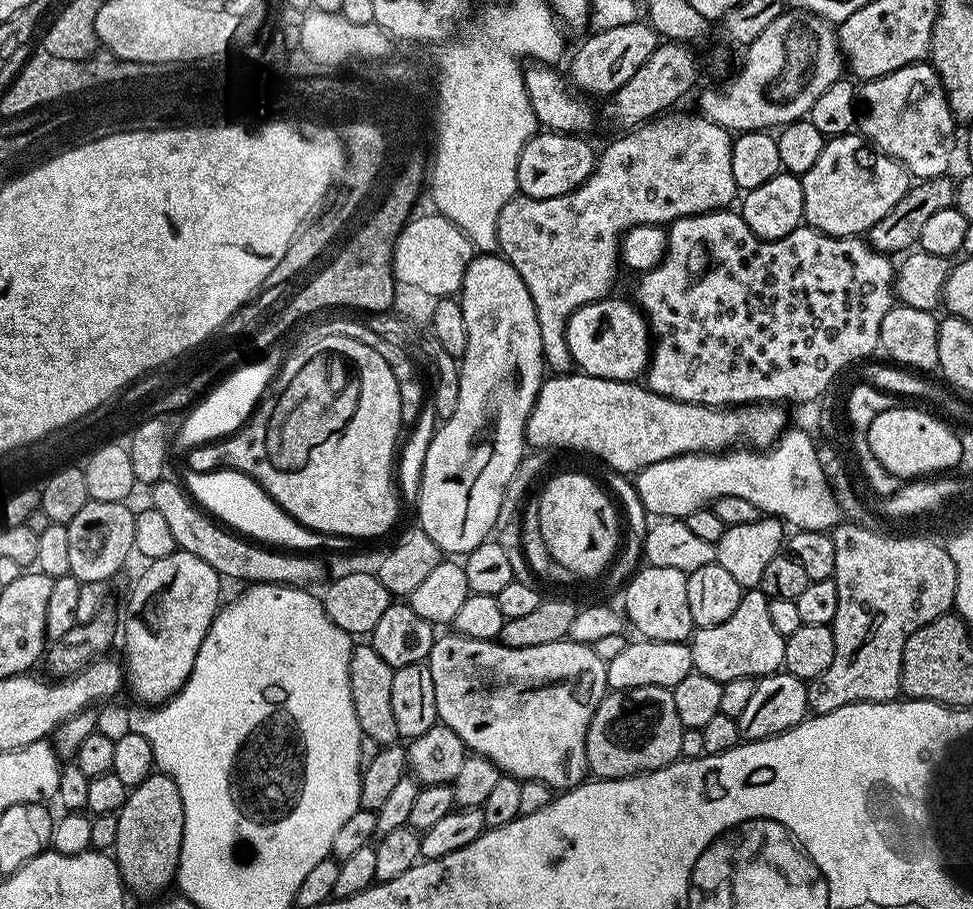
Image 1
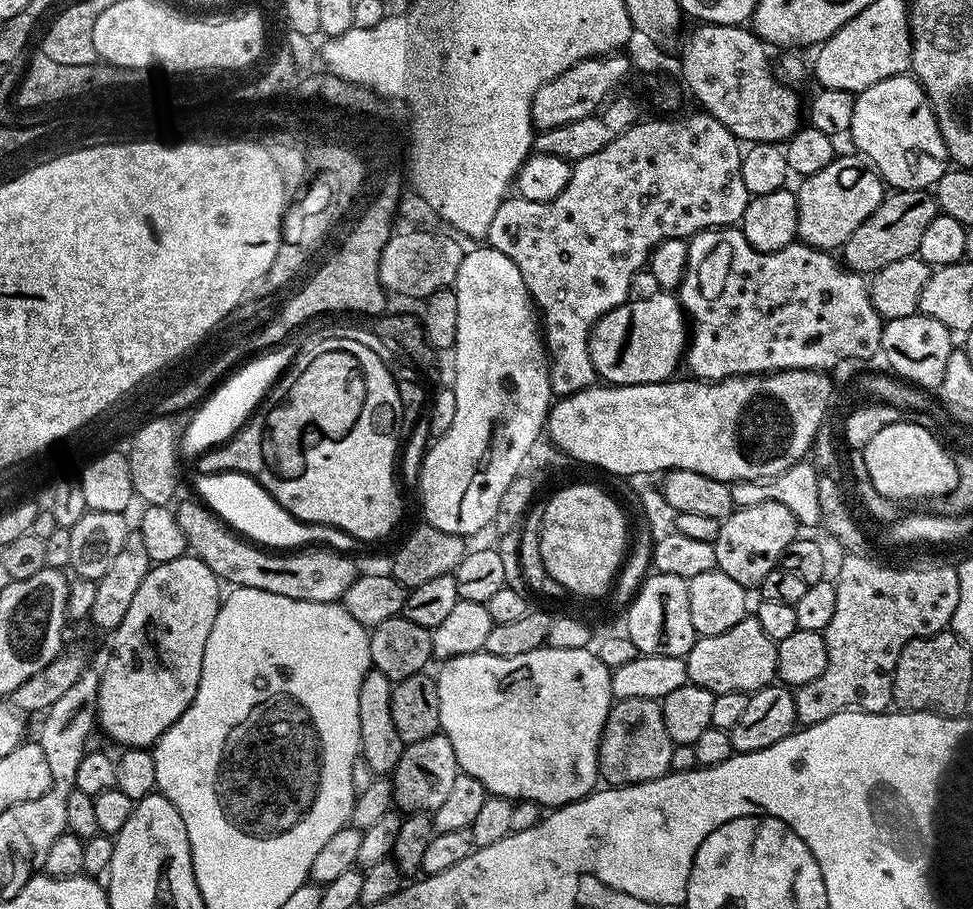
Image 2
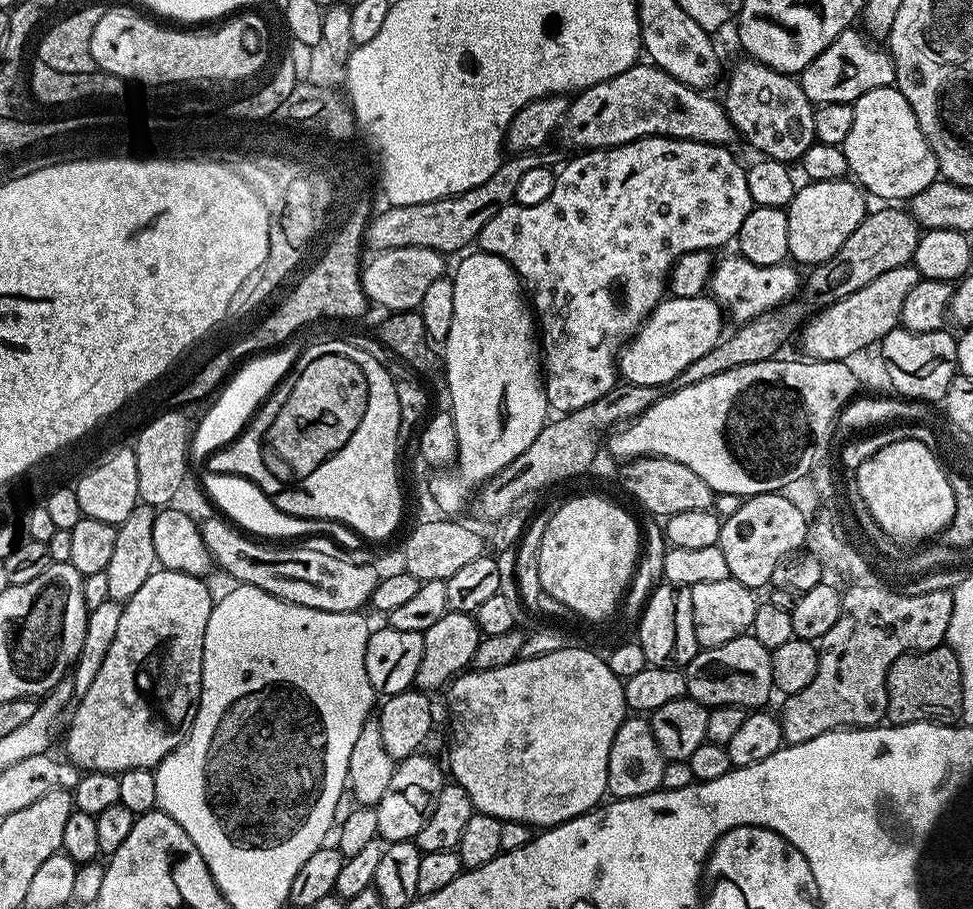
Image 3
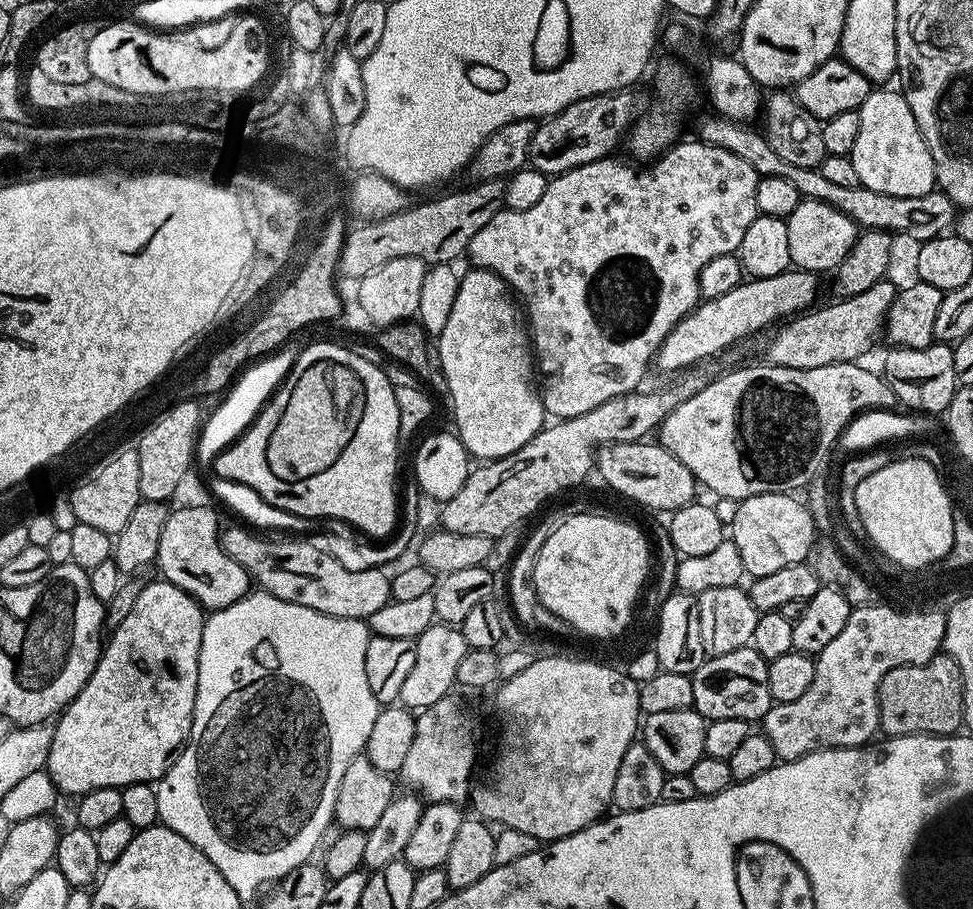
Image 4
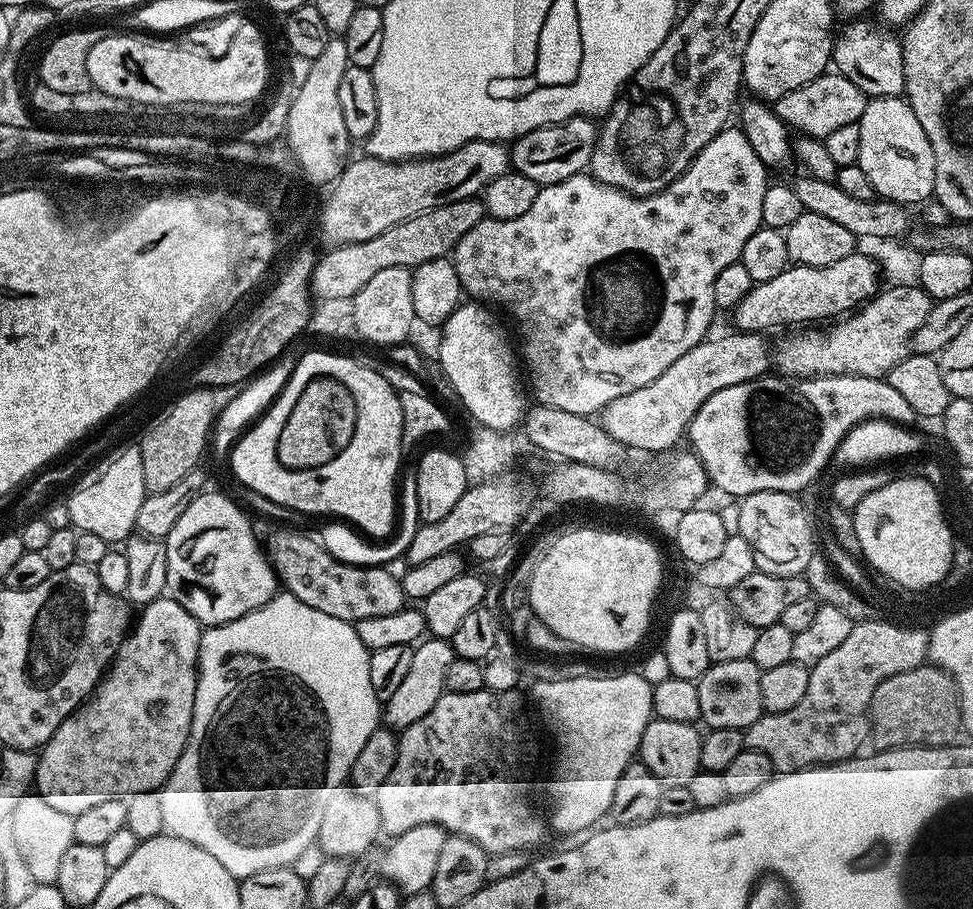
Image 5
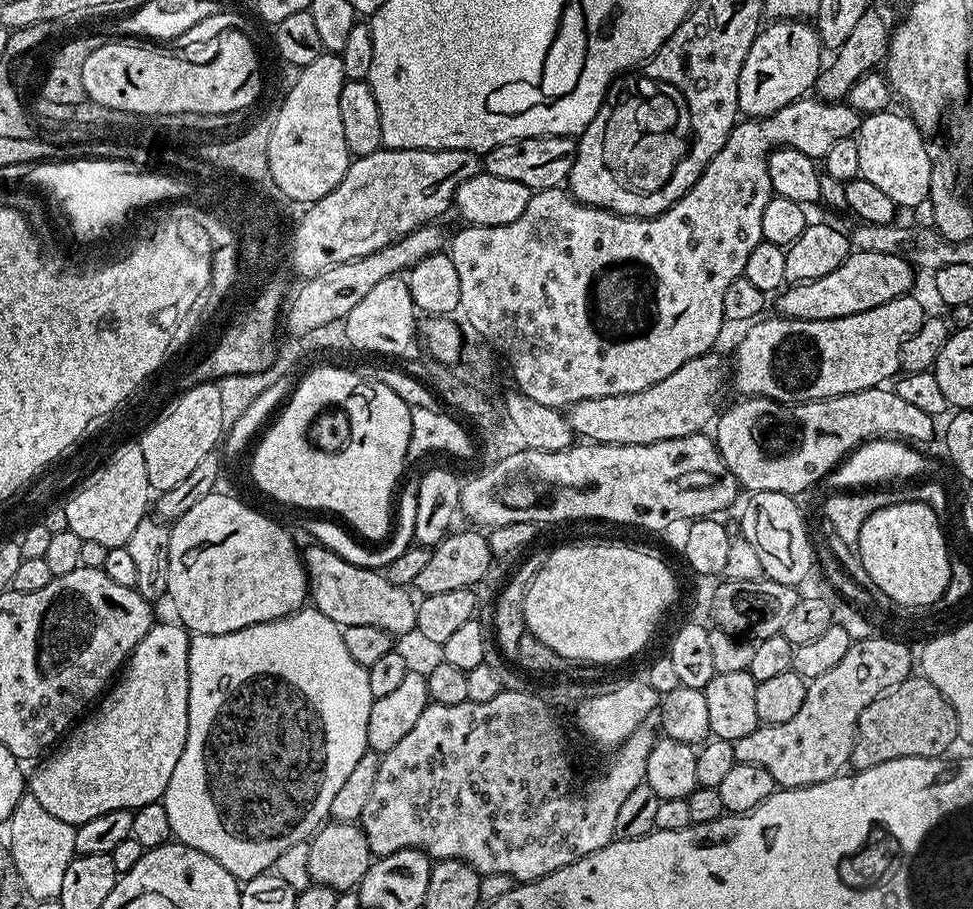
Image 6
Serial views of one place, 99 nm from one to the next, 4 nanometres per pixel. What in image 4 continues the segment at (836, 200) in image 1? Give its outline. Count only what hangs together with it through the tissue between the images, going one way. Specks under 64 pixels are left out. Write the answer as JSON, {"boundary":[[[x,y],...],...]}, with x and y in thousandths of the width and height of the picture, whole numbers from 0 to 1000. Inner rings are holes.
{"boundary":[[[826,218],[816,231],[816,235],[812,235],[808,241],[810,243],[808,259],[812,265],[812,284],[821,298],[840,301],[854,300],[876,278],[882,252],[874,239],[865,235],[865,231],[844,220]]]}

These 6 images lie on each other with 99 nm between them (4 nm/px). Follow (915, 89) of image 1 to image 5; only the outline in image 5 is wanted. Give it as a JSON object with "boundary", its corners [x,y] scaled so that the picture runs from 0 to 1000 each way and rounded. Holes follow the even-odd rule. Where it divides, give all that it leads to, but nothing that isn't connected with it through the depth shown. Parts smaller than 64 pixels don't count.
{"boundary":[[[924,106],[893,109],[883,138],[882,179],[890,196],[894,196],[894,205],[898,205],[901,217],[930,227],[946,224],[953,216],[955,219],[960,212],[960,165],[956,165],[956,152],[952,152],[952,143],[948,143],[948,134],[943,134],[932,109]]]}

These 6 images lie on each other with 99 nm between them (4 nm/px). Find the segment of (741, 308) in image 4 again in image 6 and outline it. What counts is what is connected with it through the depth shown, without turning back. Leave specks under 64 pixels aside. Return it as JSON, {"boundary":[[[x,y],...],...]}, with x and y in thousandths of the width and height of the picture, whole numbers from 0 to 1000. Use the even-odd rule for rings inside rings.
{"boundary":[[[880,275],[868,284],[861,297],[853,297],[853,301],[845,301],[845,306],[837,306],[827,312],[810,312],[801,322],[802,331],[797,342],[811,352],[852,352],[886,345],[886,341],[914,334],[919,328],[934,325],[938,320],[937,301],[937,292],[919,279]]]}

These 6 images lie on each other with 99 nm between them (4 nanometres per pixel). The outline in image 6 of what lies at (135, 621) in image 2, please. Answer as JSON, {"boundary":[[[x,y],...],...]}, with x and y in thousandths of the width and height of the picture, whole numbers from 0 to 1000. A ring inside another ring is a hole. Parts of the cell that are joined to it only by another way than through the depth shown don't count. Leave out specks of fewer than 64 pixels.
{"boundary":[[[157,685],[150,702],[142,706],[139,717],[132,723],[122,740],[121,751],[112,756],[106,769],[98,776],[99,783],[91,782],[69,806],[68,813],[61,820],[62,828],[50,831],[34,854],[32,850],[31,872],[48,894],[64,904],[81,909],[92,904],[92,900],[101,900],[101,895],[113,895],[113,891],[139,891],[168,881],[169,871],[175,865],[175,851],[179,851],[179,843],[183,843],[183,834],[187,834],[187,825],[191,821],[195,772],[194,724],[195,696],[188,686]]]}

